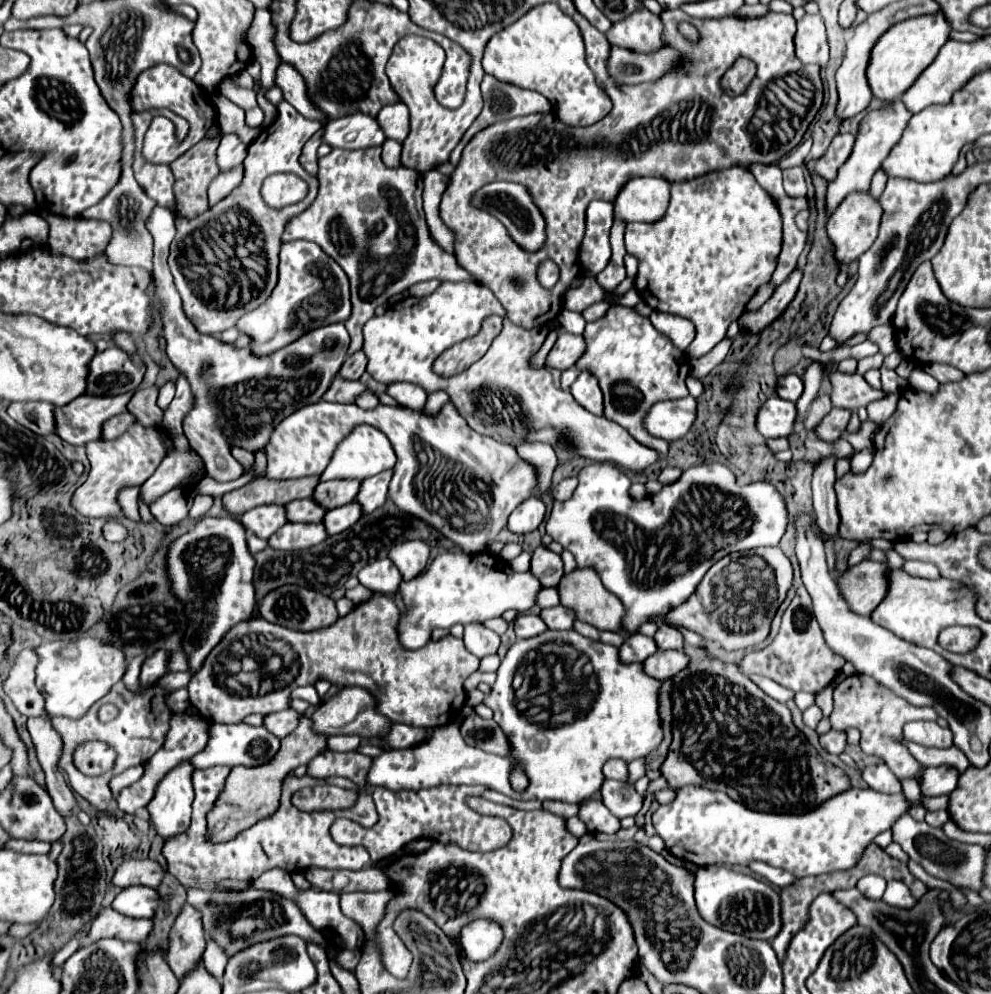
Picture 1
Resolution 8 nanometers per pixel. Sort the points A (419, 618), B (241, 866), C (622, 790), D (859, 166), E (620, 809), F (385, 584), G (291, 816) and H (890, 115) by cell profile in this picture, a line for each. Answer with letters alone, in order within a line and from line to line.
A
B G
C E
D H
F

